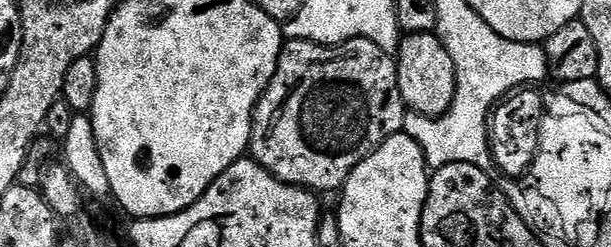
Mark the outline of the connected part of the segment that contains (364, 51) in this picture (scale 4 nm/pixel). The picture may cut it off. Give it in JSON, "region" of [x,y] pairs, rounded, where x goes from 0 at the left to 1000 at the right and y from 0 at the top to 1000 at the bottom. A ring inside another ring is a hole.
{"region":[[[470,162],[463,182],[453,283],[440,332],[440,348],[430,368],[430,393],[424,401],[424,425],[417,437],[417,490],[411,502],[411,579],[408,587],[408,632],[427,668],[429,680],[440,688],[457,729],[468,745],[486,745],[491,761],[501,761],[517,785],[529,777],[553,781],[563,737],[578,704],[578,688],[624,575],[630,575],[640,551],[648,551],[660,530],[660,482],[669,462],[666,417],[656,397],[656,348],[653,344],[653,267],[648,231],[638,211],[624,202],[617,170],[609,162],[566,162],[563,178],[514,178],[504,162]]]}

